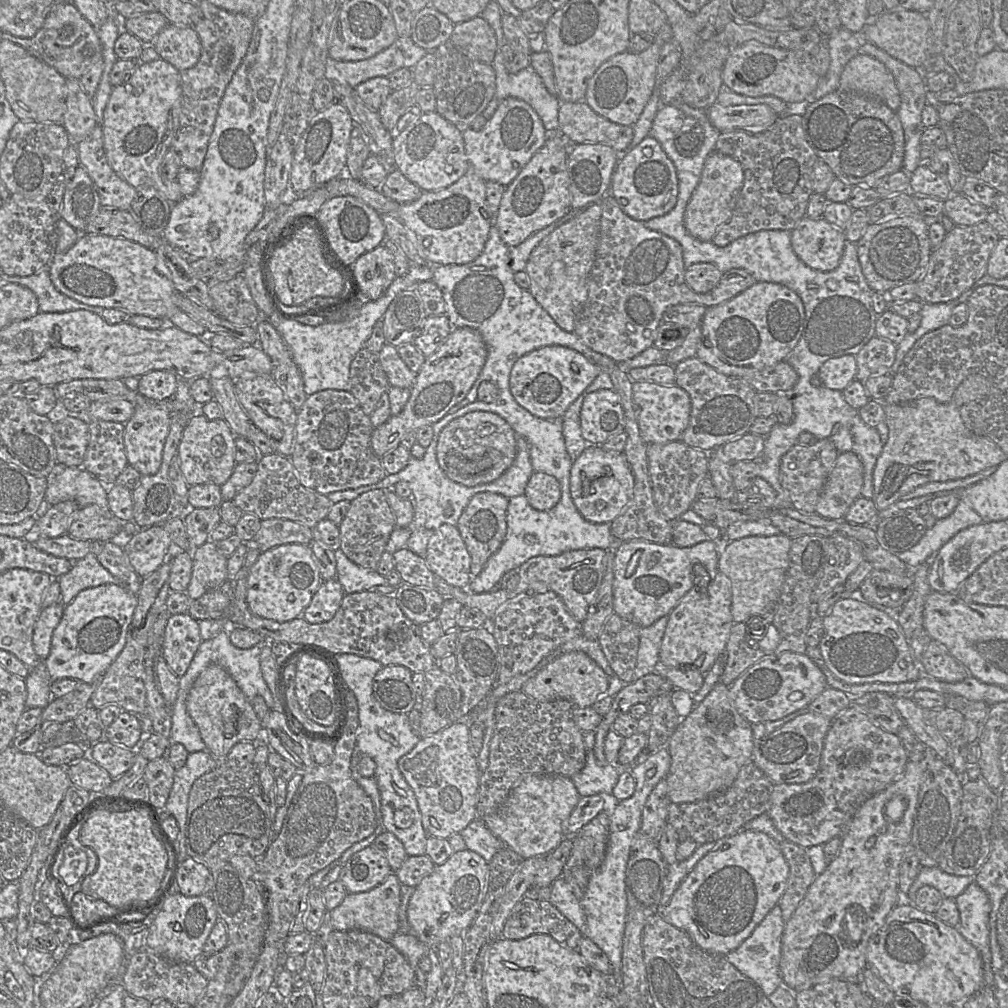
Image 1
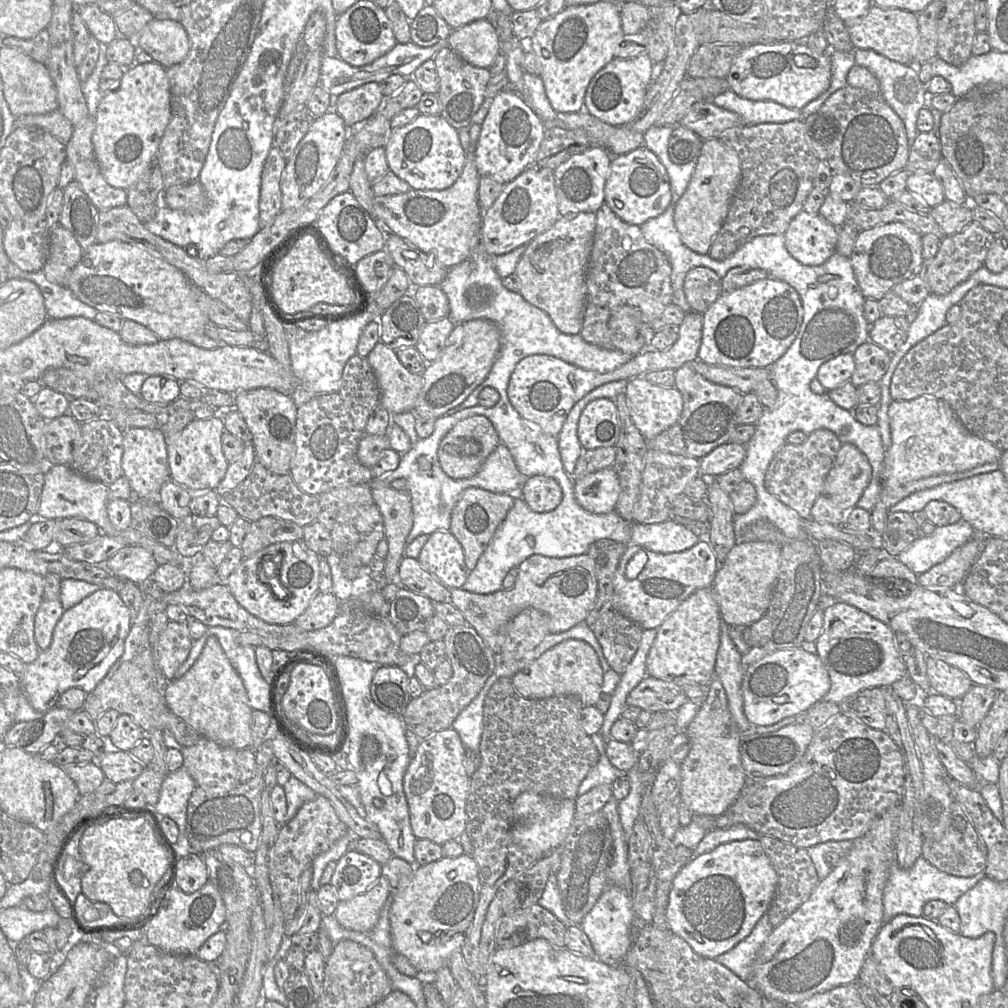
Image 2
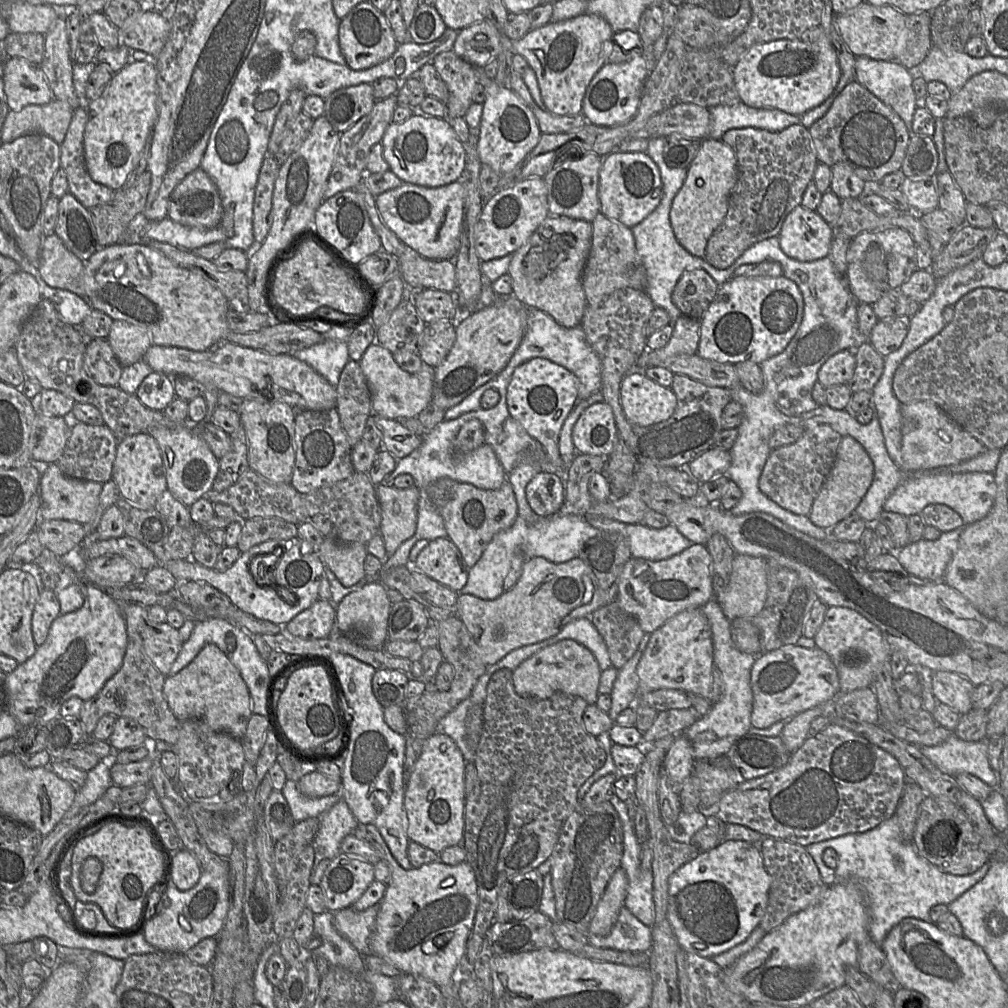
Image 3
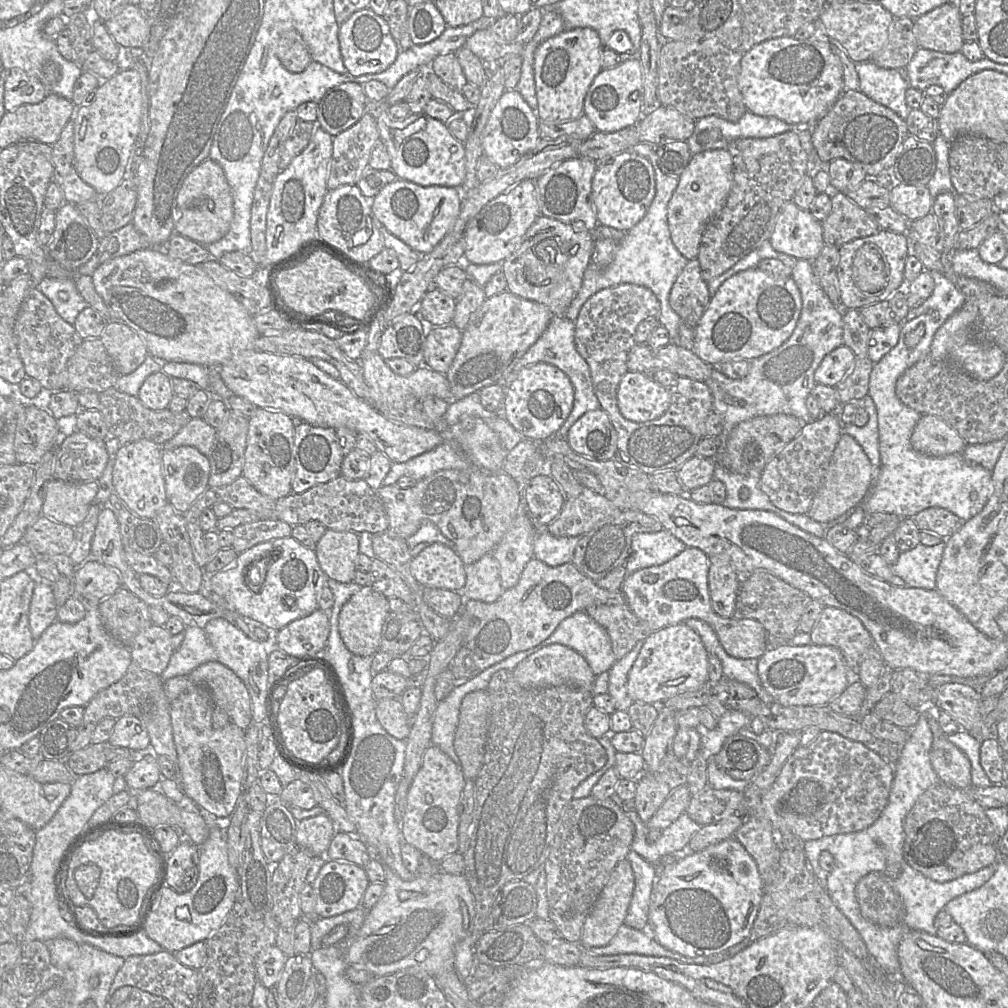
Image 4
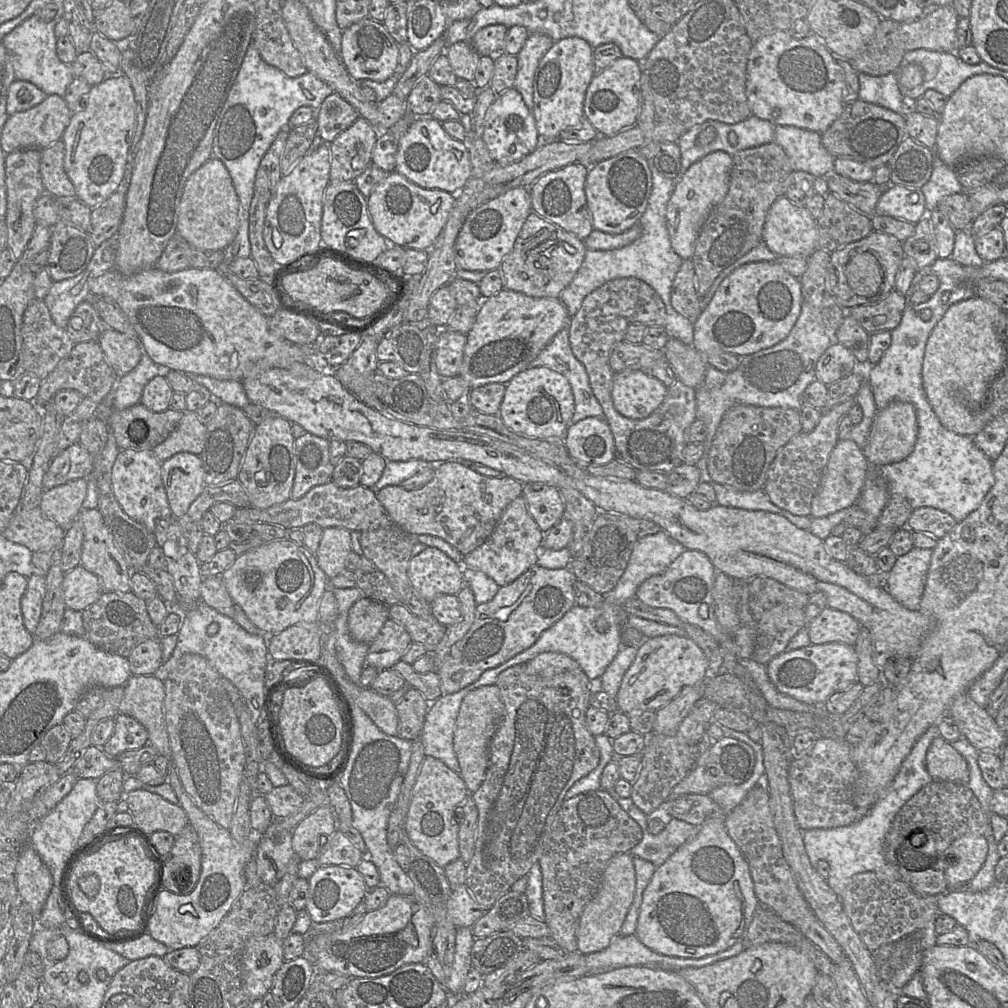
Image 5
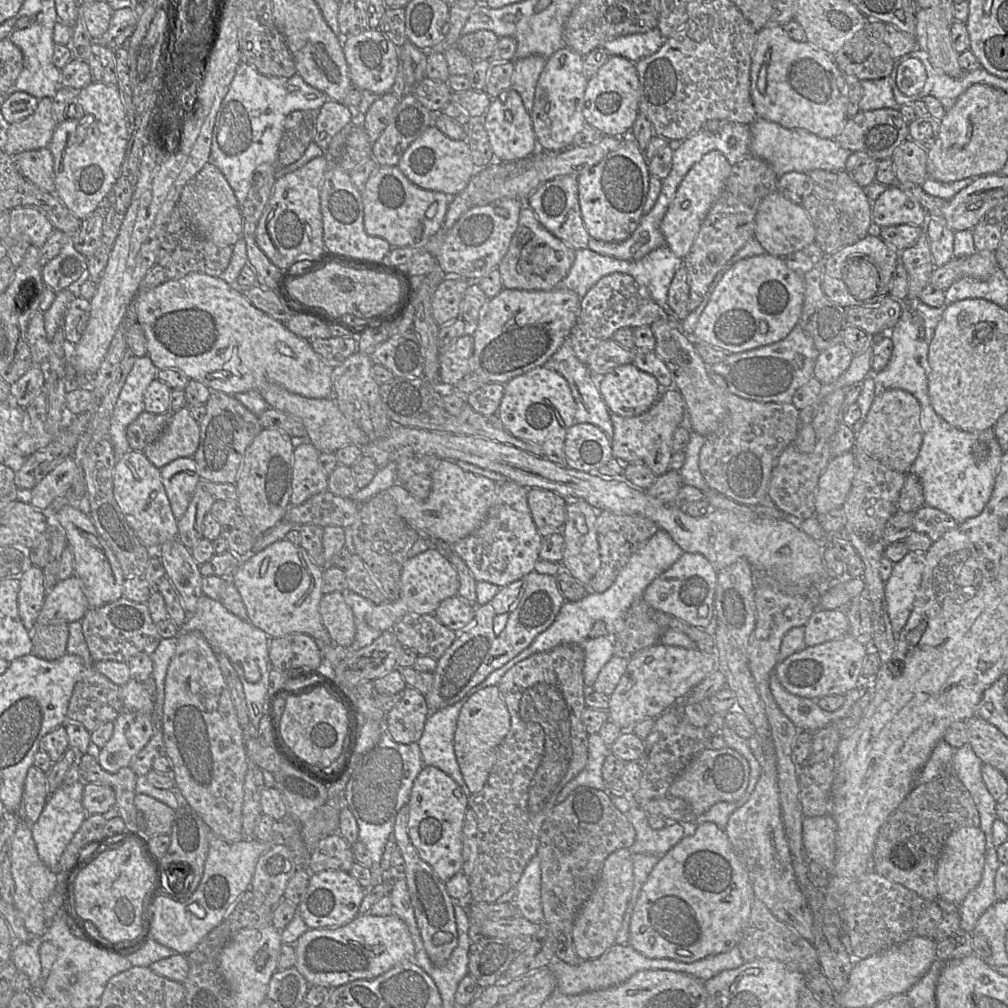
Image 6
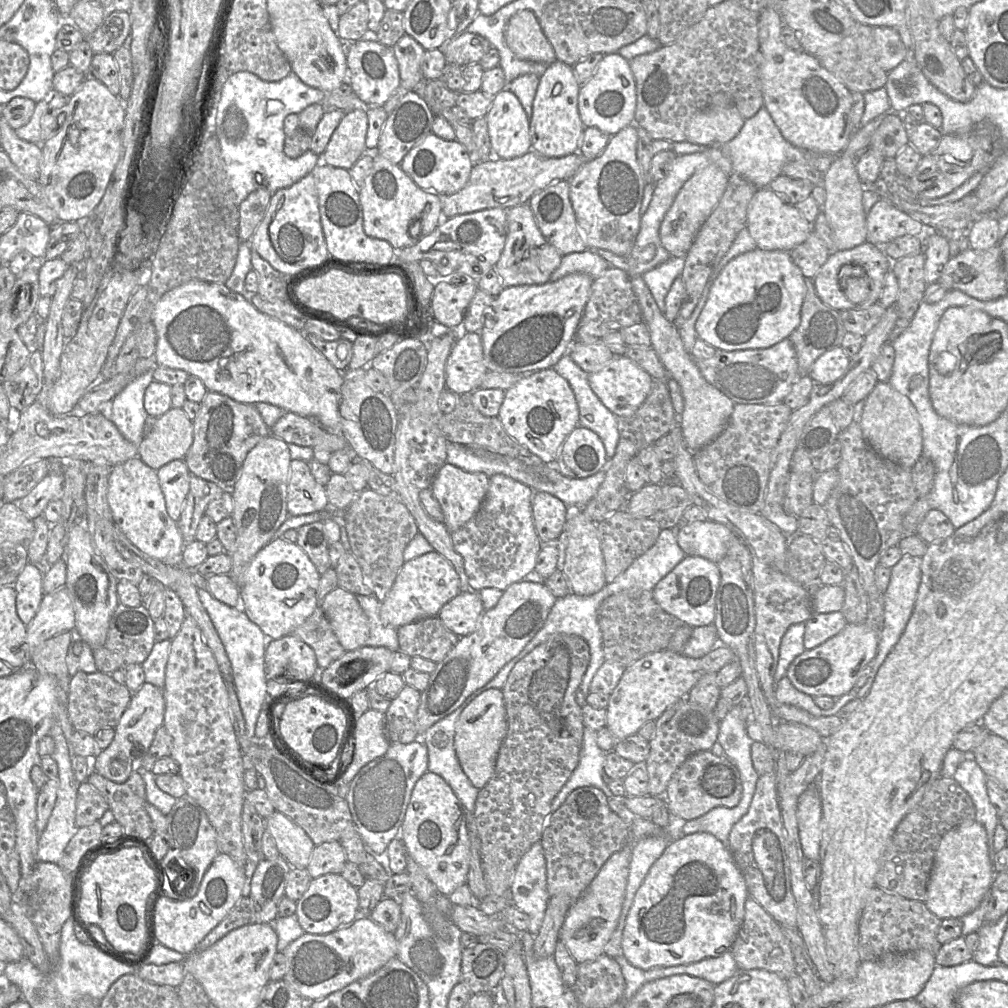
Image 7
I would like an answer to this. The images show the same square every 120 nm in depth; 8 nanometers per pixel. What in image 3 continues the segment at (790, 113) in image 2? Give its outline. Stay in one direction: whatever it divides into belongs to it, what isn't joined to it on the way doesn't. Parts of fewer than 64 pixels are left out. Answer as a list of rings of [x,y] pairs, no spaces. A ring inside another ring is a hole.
[[[742,101],[734,106],[717,105],[709,108],[710,127],[708,139],[721,140],[731,129],[756,128],[780,132],[801,121],[800,116],[779,109],[753,108]]]

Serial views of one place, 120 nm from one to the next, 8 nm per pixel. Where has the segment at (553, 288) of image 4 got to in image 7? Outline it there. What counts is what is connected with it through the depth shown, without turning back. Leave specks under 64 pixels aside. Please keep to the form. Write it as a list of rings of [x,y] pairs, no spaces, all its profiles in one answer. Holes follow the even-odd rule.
[[[528,203],[504,210],[507,237],[500,258],[494,266],[503,286],[537,285],[548,282],[551,274],[560,265],[562,254],[542,235]]]

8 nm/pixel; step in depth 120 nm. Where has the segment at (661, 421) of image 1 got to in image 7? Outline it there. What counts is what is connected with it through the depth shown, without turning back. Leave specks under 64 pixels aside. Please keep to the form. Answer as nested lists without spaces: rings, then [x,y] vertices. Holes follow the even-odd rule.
[[[622,355],[615,356],[602,369],[588,374],[588,382],[604,406],[620,419],[631,416],[645,401],[653,378],[631,359]]]

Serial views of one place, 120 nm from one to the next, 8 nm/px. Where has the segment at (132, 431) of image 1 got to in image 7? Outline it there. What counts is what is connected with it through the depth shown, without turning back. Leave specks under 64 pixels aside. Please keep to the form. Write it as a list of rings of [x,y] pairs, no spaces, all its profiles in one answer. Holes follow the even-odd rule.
[[[139,456],[111,467],[107,501],[116,526],[134,546],[164,563],[182,565],[185,543],[177,522],[167,513],[157,470],[147,466]]]

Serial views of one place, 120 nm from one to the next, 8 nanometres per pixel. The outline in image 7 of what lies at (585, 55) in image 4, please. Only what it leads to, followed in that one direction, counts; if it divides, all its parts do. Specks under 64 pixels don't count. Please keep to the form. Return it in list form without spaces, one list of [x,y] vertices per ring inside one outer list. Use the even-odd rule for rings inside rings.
[[[555,60],[548,65],[544,74],[540,77],[536,95],[533,101],[532,116],[529,121],[532,150],[544,157],[563,157],[577,152],[584,132],[578,112],[578,94],[581,85],[577,82],[573,66]]]

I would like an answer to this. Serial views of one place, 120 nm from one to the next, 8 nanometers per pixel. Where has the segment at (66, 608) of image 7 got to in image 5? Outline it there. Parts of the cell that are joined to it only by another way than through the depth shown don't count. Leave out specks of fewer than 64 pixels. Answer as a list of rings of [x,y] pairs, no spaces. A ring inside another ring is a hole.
[[[80,565],[65,573],[62,589],[66,607],[77,611],[88,608],[104,592],[97,576]]]

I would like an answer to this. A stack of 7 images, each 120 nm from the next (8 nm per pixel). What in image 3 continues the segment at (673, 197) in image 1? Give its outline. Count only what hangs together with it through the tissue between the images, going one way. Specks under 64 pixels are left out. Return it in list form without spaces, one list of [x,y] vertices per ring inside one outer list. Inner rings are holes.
[[[615,150],[603,157],[599,172],[598,196],[601,213],[632,228],[650,215],[661,201],[660,170],[646,152]]]

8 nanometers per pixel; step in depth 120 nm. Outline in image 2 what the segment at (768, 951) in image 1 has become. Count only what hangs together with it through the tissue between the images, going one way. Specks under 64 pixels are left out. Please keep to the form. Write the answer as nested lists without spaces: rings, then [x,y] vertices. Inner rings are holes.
[[[765,913],[745,939],[715,960],[730,969],[740,979],[752,982],[753,964],[757,953],[773,929]]]

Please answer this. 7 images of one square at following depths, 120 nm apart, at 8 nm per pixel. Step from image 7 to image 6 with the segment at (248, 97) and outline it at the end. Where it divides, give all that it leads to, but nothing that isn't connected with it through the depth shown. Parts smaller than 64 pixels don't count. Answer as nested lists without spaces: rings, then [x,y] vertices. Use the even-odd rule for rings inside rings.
[[[240,61],[215,119],[210,156],[210,161],[219,168],[232,187],[240,207],[251,187],[253,173],[257,166],[263,163],[275,166],[275,178],[277,180],[281,176],[302,167],[313,158],[326,155],[326,151],[312,141],[299,160],[286,167],[280,167],[278,164],[279,142],[286,130],[285,119],[287,115],[294,110],[319,110],[328,99],[324,92],[307,84],[298,73],[288,78],[265,76],[258,72],[253,65]]]

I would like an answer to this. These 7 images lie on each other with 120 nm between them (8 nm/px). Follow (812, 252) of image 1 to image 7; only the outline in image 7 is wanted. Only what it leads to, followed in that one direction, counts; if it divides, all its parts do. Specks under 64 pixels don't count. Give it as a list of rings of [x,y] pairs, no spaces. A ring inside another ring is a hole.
[[[770,187],[759,188],[753,195],[747,209],[746,228],[758,248],[790,252],[806,240],[813,231],[813,223],[808,222],[796,208]]]

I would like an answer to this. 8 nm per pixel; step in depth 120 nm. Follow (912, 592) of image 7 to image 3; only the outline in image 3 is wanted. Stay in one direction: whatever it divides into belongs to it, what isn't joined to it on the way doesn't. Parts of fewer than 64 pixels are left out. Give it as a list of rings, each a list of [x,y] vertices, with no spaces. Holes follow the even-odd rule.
[[[961,529],[942,532],[936,540],[920,540],[899,549],[900,564],[912,575],[929,582],[943,581],[945,570],[958,545]]]

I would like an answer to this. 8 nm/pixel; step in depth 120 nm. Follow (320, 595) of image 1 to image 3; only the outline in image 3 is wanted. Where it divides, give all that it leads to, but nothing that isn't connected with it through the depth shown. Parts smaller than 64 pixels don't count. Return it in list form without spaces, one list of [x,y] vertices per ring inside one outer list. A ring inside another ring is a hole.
[[[317,599],[283,626],[293,636],[305,639],[321,639],[336,633],[336,606],[331,600]]]

